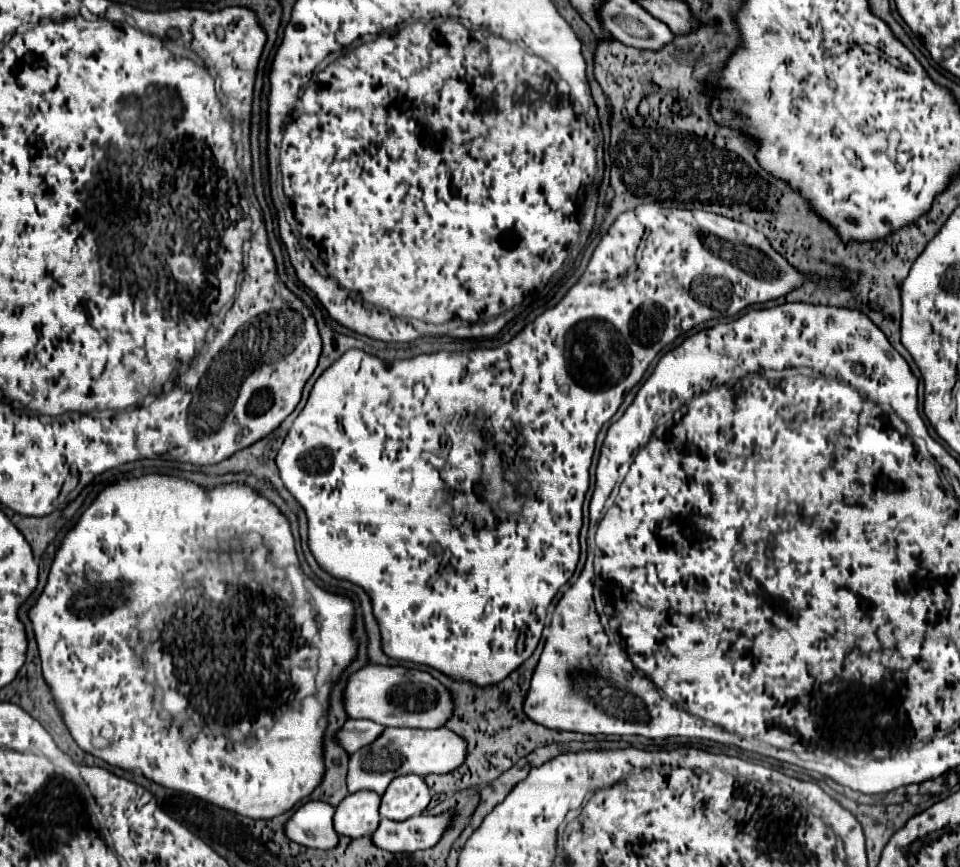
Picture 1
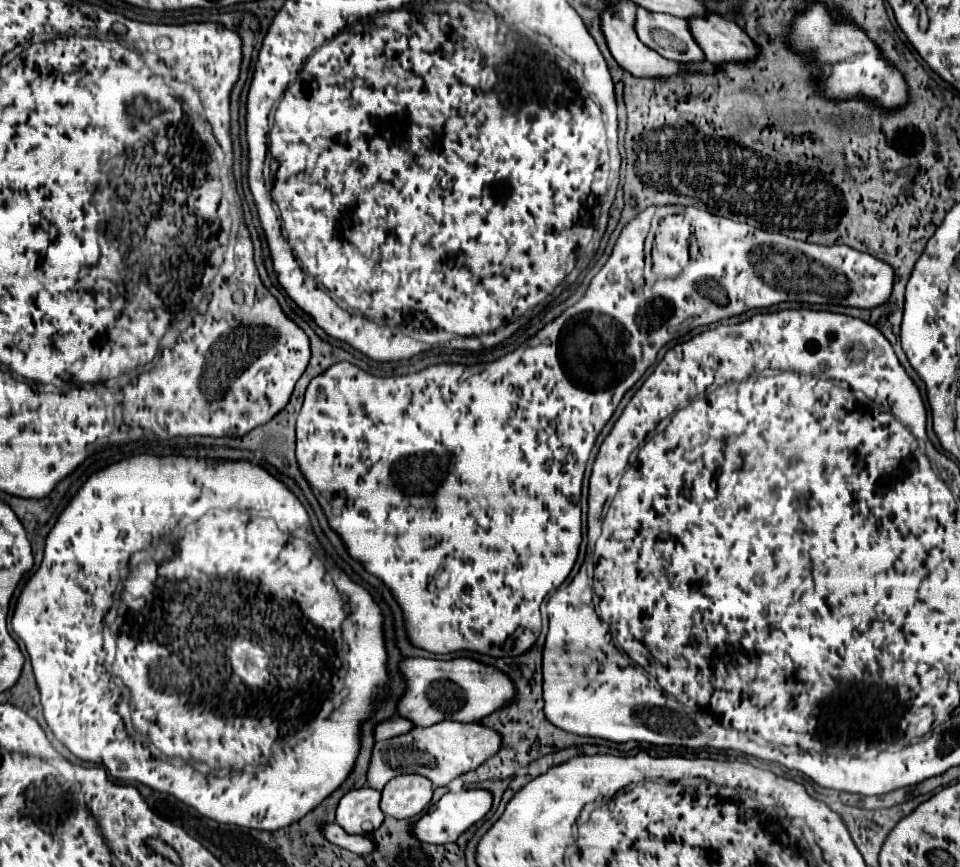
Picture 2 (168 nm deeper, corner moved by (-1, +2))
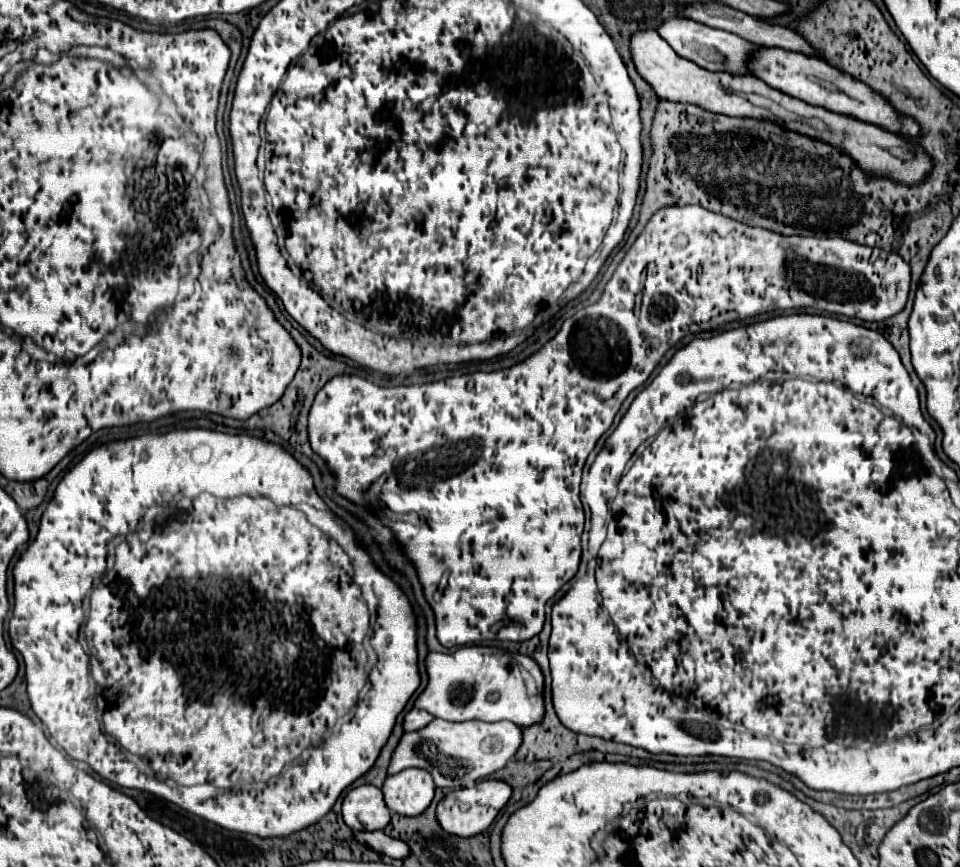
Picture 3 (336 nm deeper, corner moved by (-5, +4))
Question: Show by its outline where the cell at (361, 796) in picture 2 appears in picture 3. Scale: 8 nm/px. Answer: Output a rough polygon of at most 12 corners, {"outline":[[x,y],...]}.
{"outline":[[377,786],[343,798],[343,818],[355,832],[383,830],[389,808]]}

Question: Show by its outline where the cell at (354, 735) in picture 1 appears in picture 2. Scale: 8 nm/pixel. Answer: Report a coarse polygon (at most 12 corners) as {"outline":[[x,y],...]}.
{"outline":[[401,716],[379,722],[373,730],[375,740],[387,740],[411,730],[413,724]]}

